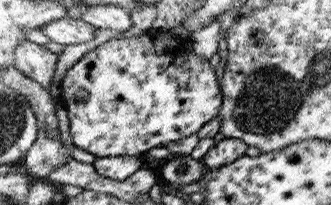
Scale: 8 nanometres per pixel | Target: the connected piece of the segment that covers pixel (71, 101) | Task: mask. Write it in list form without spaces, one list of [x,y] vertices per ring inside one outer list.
[[[150,30],[143,36],[136,36],[131,38],[113,38],[103,45],[98,46],[95,50],[87,52],[71,69],[68,70],[67,75],[62,82],[62,102],[69,113],[70,131],[73,137],[73,143],[85,151],[93,153],[98,158],[117,157],[119,155],[142,155],[161,147],[162,145],[179,142],[186,137],[194,136],[199,133],[203,127],[210,121],[213,121],[220,110],[223,95],[221,92],[221,85],[218,84],[215,77],[215,69],[211,67],[211,61],[204,59],[202,55],[195,53],[193,36],[181,39],[175,38],[169,34],[169,31]]]

